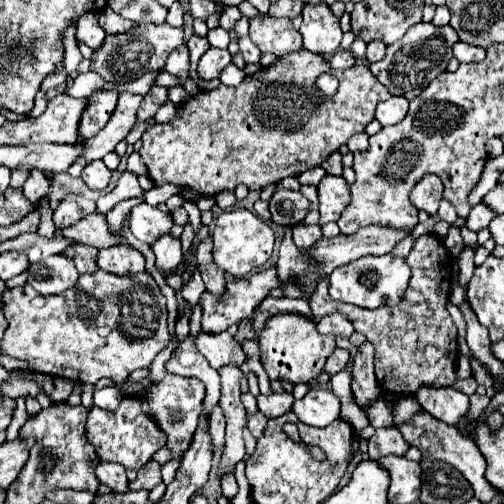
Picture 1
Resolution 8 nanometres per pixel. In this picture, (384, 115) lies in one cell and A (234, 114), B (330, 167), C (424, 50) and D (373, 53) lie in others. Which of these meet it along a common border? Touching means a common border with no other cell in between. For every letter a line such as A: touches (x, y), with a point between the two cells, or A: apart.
A: touches (377, 104)
B: apart
C: touches (402, 96)
D: apart

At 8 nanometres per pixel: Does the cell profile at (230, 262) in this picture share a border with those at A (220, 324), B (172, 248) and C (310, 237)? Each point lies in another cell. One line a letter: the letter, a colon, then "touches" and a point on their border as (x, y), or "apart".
A: touches (248, 275)
B: apart
C: apart

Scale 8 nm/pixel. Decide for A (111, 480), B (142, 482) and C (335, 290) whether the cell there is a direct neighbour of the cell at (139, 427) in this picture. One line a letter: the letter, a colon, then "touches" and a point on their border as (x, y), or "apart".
A: touches (118, 464)
B: touches (139, 470)
C: apart

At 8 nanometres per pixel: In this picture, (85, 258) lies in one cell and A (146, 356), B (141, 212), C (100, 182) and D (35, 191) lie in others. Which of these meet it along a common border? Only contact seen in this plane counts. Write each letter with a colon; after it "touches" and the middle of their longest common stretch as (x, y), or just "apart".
A: touches (89, 272)
B: apart
C: apart
D: apart

